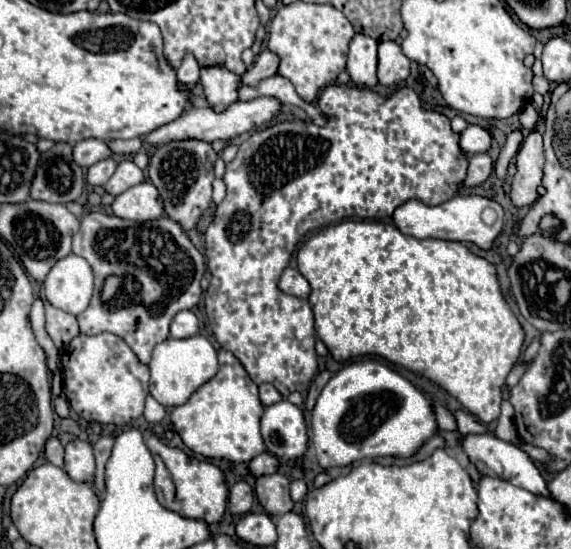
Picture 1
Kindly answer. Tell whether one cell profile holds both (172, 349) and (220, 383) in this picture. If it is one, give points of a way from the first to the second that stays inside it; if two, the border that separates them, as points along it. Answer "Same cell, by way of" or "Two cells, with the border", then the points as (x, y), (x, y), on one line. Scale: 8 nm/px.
Two cells, with the border (172, 409), (186, 404), (189, 398), (203, 384), (209, 382), (217, 374), (219, 371), (218, 350)

